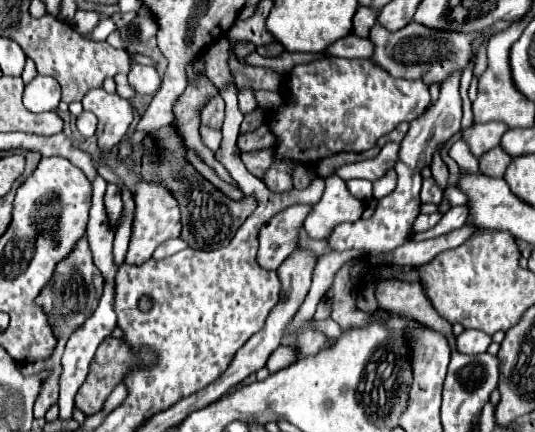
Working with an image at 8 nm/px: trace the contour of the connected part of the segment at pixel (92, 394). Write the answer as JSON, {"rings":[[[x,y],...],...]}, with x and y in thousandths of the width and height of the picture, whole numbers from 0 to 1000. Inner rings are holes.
{"rings":[[[202,778],[179,810],[179,824],[168,838],[168,861],[157,880],[157,889],[150,894],[146,912],[142,912],[142,944],[150,944],[161,963],[164,958],[179,958],[194,926],[202,921],[202,912],[228,884],[228,861],[236,861],[236,852],[247,847],[284,847],[292,838],[292,819],[277,806],[262,813],[262,819],[250,819],[237,796],[228,796],[228,787]]]}

